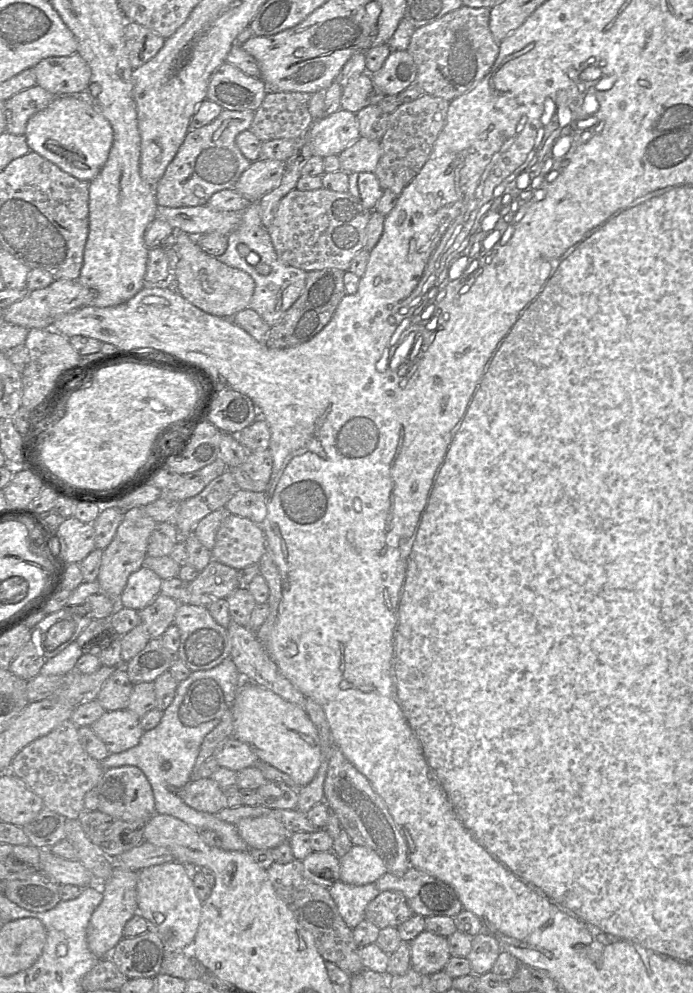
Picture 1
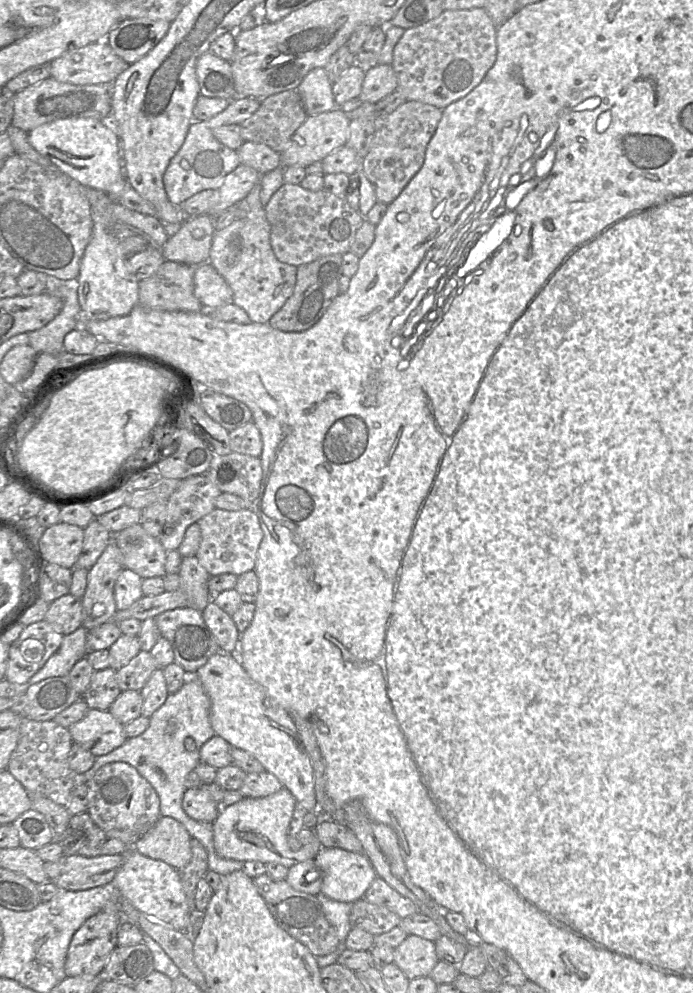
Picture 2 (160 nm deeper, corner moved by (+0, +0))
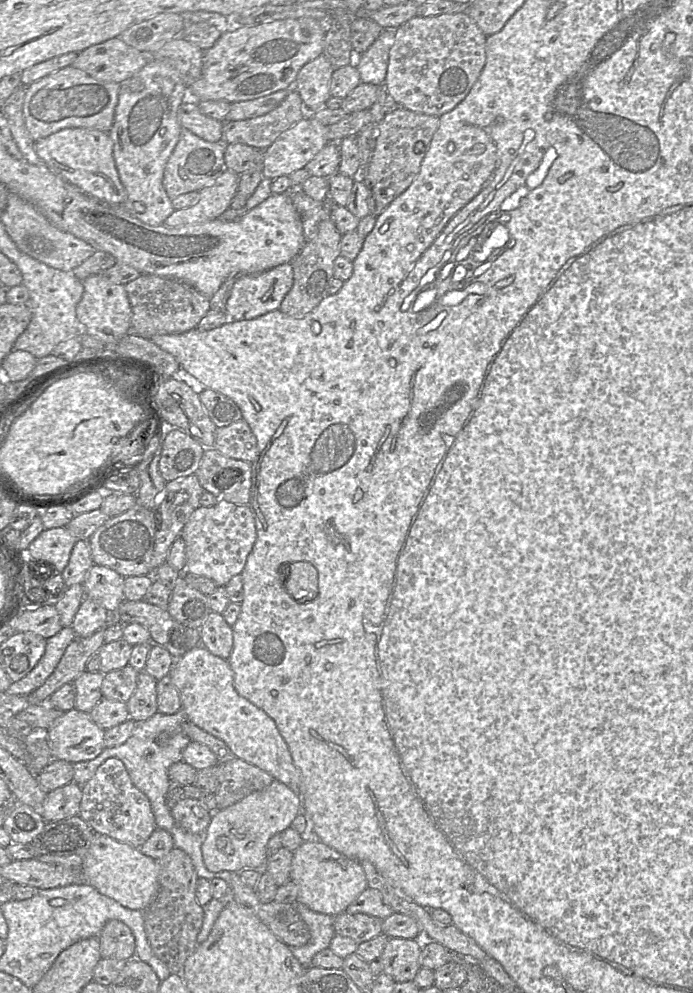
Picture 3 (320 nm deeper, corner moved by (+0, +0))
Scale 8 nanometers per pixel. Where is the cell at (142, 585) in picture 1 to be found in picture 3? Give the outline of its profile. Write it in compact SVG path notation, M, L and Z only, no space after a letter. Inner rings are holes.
M94 564L82 584L85 596L98 602L109 613L115 612L126 600L123 592L124 578L106 566Z

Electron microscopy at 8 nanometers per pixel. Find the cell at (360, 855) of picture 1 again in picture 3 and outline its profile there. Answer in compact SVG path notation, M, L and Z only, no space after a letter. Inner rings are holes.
M305 840L293 852L290 880L299 887L297 902L312 911L337 916L368 887L362 865L319 840Z

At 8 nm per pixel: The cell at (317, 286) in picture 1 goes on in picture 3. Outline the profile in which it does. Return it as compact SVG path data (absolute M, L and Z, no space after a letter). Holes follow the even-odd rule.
M331 218L321 220L315 235L307 240L298 255L291 261L293 285L281 302L279 310L287 316L301 319L314 310L328 295L330 281L334 278L334 263L341 255L342 234Z

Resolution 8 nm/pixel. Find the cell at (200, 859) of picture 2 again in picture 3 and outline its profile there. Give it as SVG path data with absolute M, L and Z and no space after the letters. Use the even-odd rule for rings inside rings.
M173 848L159 862L159 888L152 903L143 910L147 939L151 949L170 970L181 974L188 957L196 949L196 939L201 930L204 911L196 899L198 875L190 856Z

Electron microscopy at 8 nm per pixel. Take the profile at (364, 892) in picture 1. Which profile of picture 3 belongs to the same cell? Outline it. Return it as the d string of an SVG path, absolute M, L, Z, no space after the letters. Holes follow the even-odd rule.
M302 903L292 905L298 911L310 930L310 940L301 947L290 947L296 959L306 968L312 967L312 959L321 950L329 948L329 944L336 935L334 917L312 911Z

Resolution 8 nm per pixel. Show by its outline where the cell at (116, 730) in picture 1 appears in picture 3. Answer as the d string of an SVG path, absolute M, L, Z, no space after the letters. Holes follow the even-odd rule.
M73 708L41 733L48 740L53 759L73 764L92 760L105 749L104 732L89 713Z

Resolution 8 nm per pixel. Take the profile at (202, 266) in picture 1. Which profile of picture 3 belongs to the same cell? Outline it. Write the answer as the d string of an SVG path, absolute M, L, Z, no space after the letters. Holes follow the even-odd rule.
M152 58L133 77L120 84L118 103L109 136L113 142L113 156L118 175L126 191L126 199L121 205L132 217L151 226L164 224L175 211L172 200L163 185L166 163L178 143L182 127L178 111L189 99L189 87L183 82L179 72L167 62Z

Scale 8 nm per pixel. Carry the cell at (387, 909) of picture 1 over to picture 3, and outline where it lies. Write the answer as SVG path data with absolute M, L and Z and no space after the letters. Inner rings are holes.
M343 912L334 917L337 935L353 939L358 945L382 934L383 920L367 914Z

